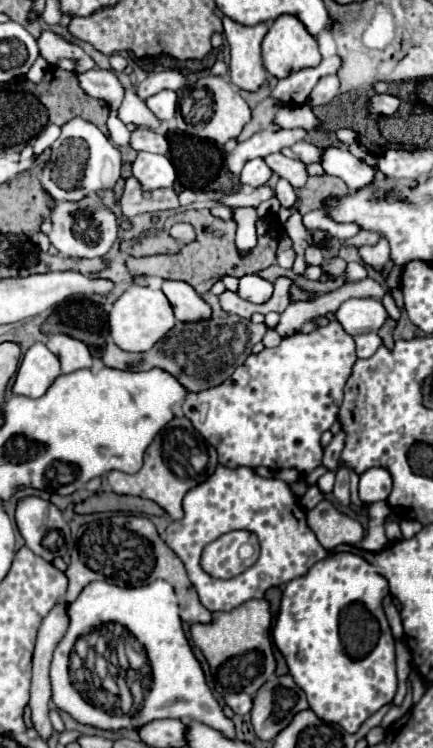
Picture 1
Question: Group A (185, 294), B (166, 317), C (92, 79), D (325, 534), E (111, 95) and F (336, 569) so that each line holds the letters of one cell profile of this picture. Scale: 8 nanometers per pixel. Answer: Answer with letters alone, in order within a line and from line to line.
A
B
C E
D
F

